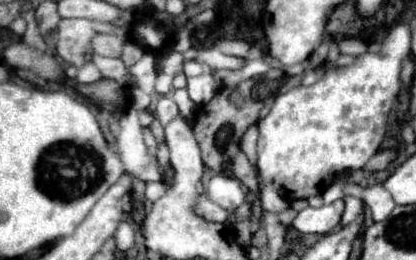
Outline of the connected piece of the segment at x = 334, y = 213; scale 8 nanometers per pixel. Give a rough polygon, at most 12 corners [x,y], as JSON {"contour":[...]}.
{"contour":[[343,199],[305,207],[293,227],[301,233],[331,233],[339,225]]}

